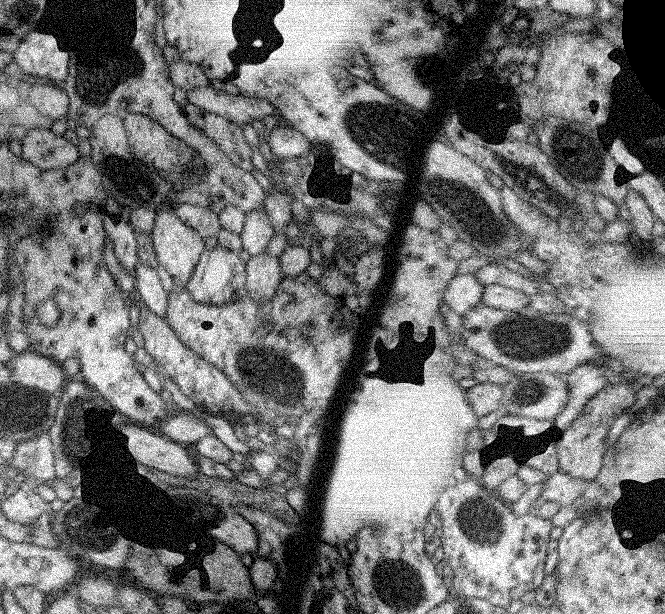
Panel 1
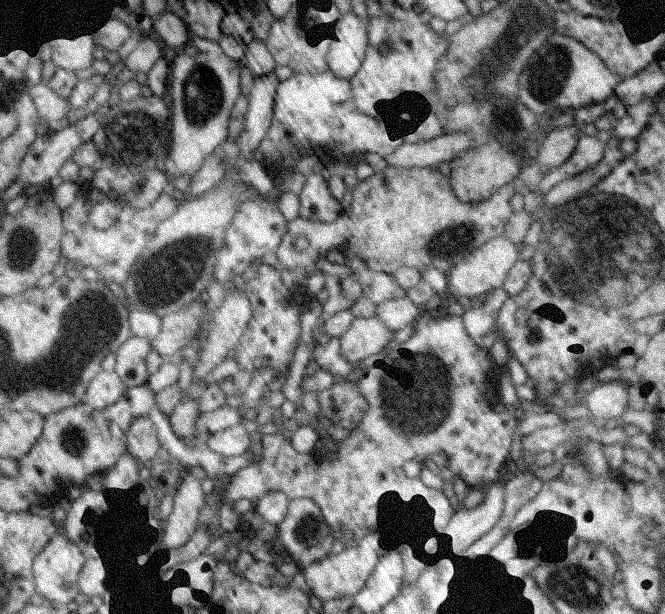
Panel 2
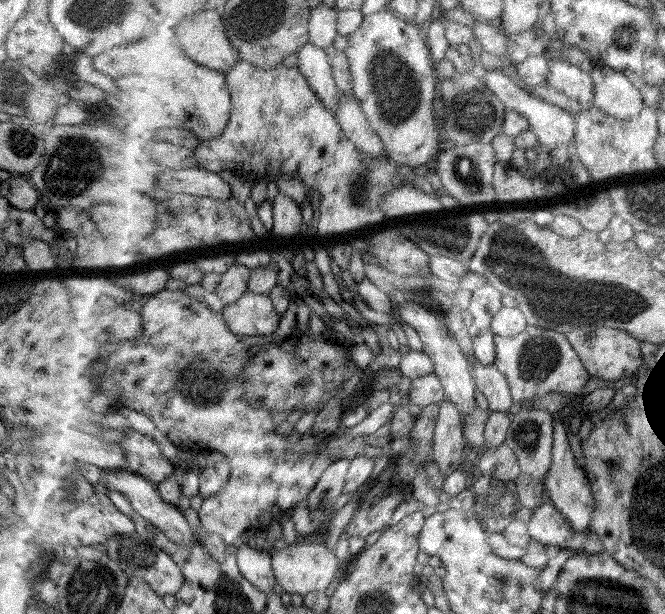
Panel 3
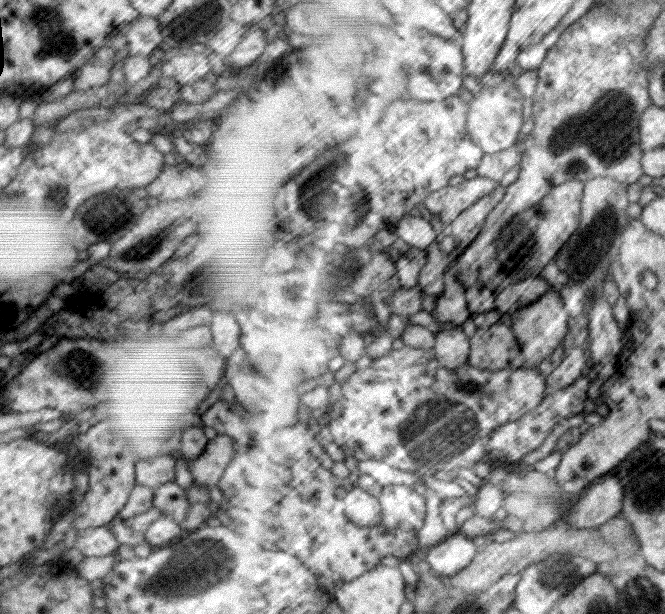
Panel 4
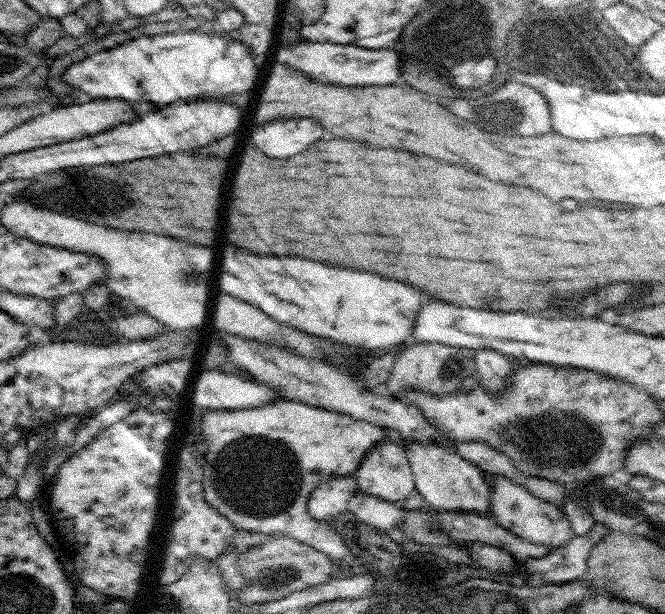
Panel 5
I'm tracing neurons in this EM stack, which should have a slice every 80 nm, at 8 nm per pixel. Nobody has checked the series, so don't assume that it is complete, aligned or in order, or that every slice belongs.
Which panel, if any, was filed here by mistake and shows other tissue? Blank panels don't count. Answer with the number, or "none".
5

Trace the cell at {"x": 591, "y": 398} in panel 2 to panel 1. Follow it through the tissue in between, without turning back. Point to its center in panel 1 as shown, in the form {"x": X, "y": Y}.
{"x": 29, "y": 370}

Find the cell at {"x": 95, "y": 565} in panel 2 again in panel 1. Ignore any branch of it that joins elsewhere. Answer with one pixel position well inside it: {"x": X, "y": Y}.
{"x": 565, "y": 490}

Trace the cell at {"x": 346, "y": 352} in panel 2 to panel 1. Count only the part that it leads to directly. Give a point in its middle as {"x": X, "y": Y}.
{"x": 263, "y": 276}

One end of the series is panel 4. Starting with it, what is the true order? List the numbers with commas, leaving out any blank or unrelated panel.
4, 1, 3, 2

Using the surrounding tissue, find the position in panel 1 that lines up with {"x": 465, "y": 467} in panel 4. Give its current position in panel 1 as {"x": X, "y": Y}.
{"x": 257, "y": 415}

